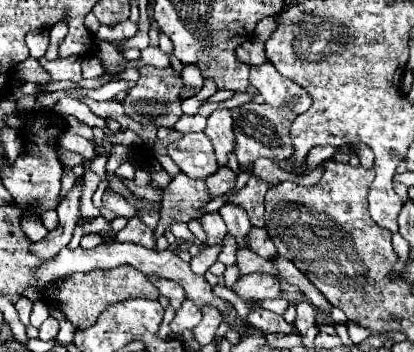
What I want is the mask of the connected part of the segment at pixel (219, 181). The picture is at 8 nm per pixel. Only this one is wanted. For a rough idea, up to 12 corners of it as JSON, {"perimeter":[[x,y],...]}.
{"perimeter":[[219,168],[205,180],[213,196],[223,196],[235,188],[229,168]]}

